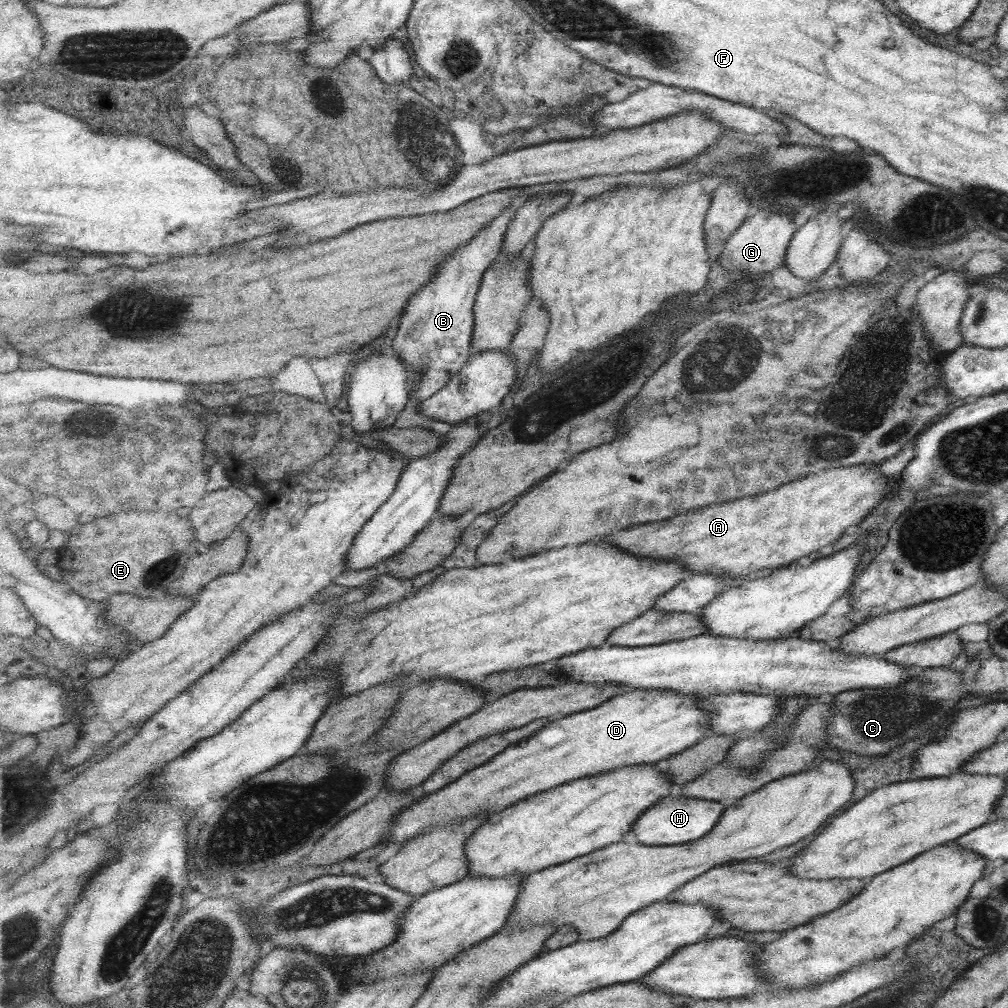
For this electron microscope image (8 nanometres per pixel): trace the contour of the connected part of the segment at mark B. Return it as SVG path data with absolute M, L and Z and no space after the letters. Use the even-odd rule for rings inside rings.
M511 207L489 223L471 242L459 247L440 266L438 273L417 294L413 295L400 319L392 349L407 364L413 376L415 370L425 372L422 385L414 392L416 398L427 400L445 388L464 368L473 354L474 306L487 269L503 253L506 232L517 218Z

